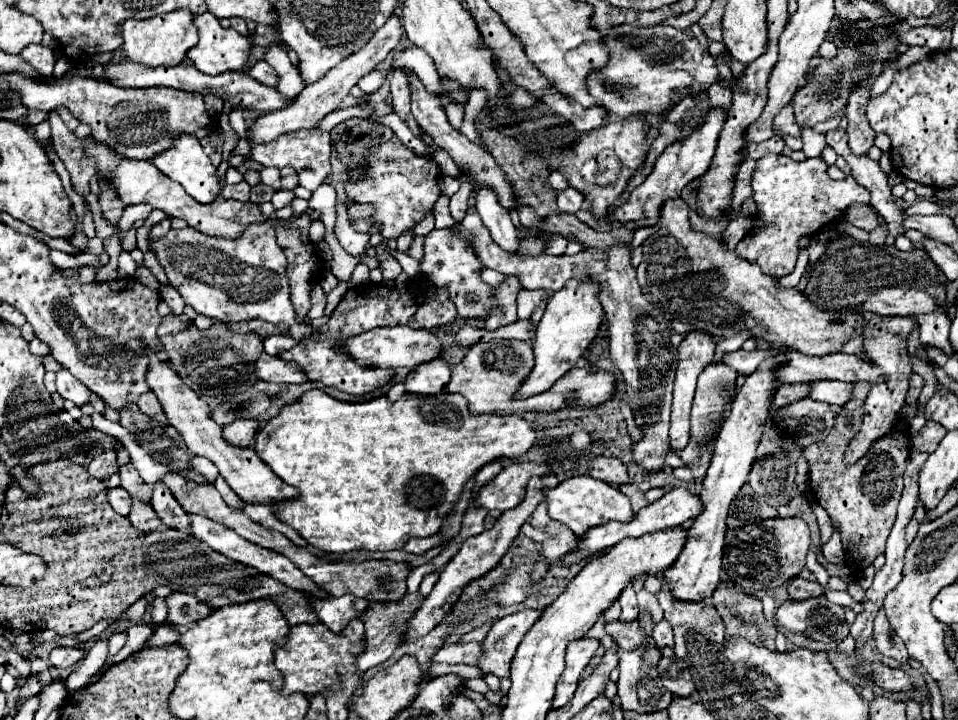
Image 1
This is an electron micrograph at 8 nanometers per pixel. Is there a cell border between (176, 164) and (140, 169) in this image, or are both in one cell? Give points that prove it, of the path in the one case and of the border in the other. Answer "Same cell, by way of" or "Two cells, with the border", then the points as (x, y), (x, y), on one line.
Two cells, with the border (150, 160), (165, 176), (169, 176), (171, 180), (179, 183), (185, 189), (185, 192), (197, 202), (209, 204), (209, 202), (219, 197)

